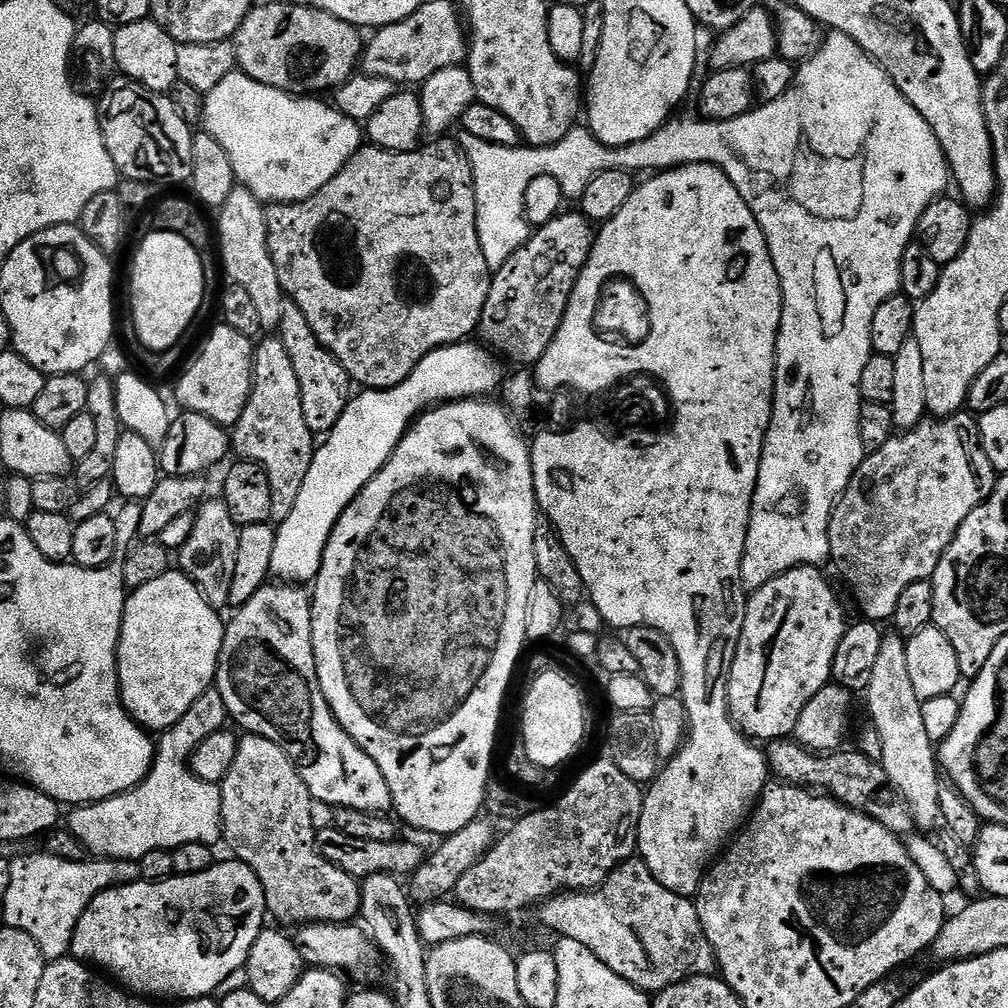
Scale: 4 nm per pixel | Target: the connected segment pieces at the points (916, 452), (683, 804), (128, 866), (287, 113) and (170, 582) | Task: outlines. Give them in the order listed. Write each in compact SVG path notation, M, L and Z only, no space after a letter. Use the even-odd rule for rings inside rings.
M967 410L955 412L953 416L926 418L918 426L893 434L882 450L865 455L846 490L840 493L828 523L831 567L836 567L845 586L852 591L863 619L891 621L906 586L932 579L954 534L990 498L997 479L996 469L990 458L986 458L986 450L982 450L977 417Z
M684 164L681 168L669 168L666 172L658 172L649 175L645 180L648 180L645 184L643 184L643 182L637 183L634 194L630 194L630 199L626 202L626 206L622 206L622 210L618 210L618 214L614 214L614 218L610 218L605 224L599 225L596 233L596 241L592 244L592 249L596 252L600 252L598 258L596 258L596 262L600 264L600 274L602 274L602 276L606 278L608 276L613 276L613 273L616 270L623 270L627 276L638 278L640 285L646 286L648 301L654 302L654 318L657 320L657 332L655 332L654 338L648 341L646 352L644 352L642 356L634 356L636 380L640 380L640 384L612 384L612 388L616 388L616 396L608 398L607 404L604 404L604 408L592 408L592 420L588 420L588 424L584 424L584 428L576 428L576 433L578 433L577 436L537 435L535 439L531 441L530 447L532 449L534 490L536 491L536 503L539 511L543 513L543 515L544 512L548 515L545 516L547 523L551 524L552 529L560 535L562 546L566 546L566 554L570 554L570 558L574 558L574 566L578 566L578 574L582 574L582 582L584 583L584 591L587 599L597 607L598 613L600 613L604 619L605 625L607 625L609 629L621 628L621 630L627 630L629 628L653 628L662 634L666 634L666 638L670 638L670 646L674 646L674 654L678 654L678 666L682 666L682 682L680 683L680 691L678 695L680 699L684 701L684 705L686 706L686 714L688 715L688 735L684 738L684 744L680 747L680 753L667 761L667 763L661 767L656 779L653 780L651 784L647 785L646 791L644 792L642 818L640 819L638 834L636 835L636 846L638 849L639 859L646 862L650 874L654 874L654 878L658 878L658 882L662 882L662 886L666 890L674 890L674 894L692 898L695 897L696 892L700 888L700 884L704 880L704 873L716 863L721 853L729 847L730 841L733 837L735 837L737 833L739 833L741 829L749 823L750 817L752 813L756 811L756 806L759 804L761 796L764 795L765 788L769 787L770 784L767 755L765 755L761 749L759 752L759 750L756 749L759 747L757 747L749 737L745 736L744 733L736 727L736 723L732 721L732 715L728 709L728 675L732 669L734 654L738 650L738 638L742 638L742 626L746 622L746 610L748 609L748 596L746 595L746 589L742 582L742 558L744 557L744 551L746 550L746 534L748 533L748 527L750 526L750 514L752 513L752 503L754 502L754 494L756 493L756 483L758 482L758 470L760 469L760 459L762 458L762 450L764 449L764 439L766 438L768 427L772 421L772 403L776 397L776 343L778 342L778 334L780 333L784 299L782 298L782 286L778 282L778 270L774 270L774 262L770 258L770 250L766 246L766 238L762 234L762 226L758 226L758 222L754 218L750 206L746 206L742 194L738 194L738 190L734 190L734 182L730 182L730 178L726 178L726 174L721 168L714 166L713 164ZM664 380L669 380L672 383L672 392L668 392L668 384L664 384Z
M46 852L12 860L10 887L4 897L3 923L20 929L35 939L45 961L63 959L71 949L78 918L98 893L140 879L140 866L134 860L92 858L82 863L56 859Z
M235 70L226 74L222 82L218 82L212 90L206 93L204 98L204 123L202 128L203 131L209 132L211 136L225 148L226 154L230 157L230 166L234 166L236 183L239 187L249 188L261 202L267 202L269 205L297 204L306 198L310 198L314 194L318 194L318 190L322 190L322 186L326 186L326 182L330 182L330 178L334 178L338 175L342 170L342 166L346 166L348 159L362 147L361 125L355 120L346 118L346 114L339 112L331 103L323 104L320 100L323 99L293 96L290 92L274 90L262 82L254 82L254 78L250 78L245 72Z
M169 570L166 574L162 574L162 578L154 578L154 582L146 582L146 586L138 586L127 593L124 601L124 617L120 627L120 645L116 651L116 669L120 675L120 697L124 703L124 709L141 728L152 734L165 732L170 726L174 726L174 722L178 722L178 718L182 718L182 714L186 714L186 710L190 710L190 706L194 706L194 702L198 702L198 698L202 698L204 692L213 687L216 668L220 664L226 627L225 621L223 619L220 621L220 616L221 613L212 608L210 602L206 602L206 598L200 593L195 582L179 570Z

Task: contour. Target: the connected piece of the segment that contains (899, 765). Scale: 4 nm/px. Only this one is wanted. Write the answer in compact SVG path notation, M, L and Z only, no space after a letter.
M885 635L882 651L874 661L874 675L870 678L866 699L868 712L872 715L871 723L880 739L879 761L884 765L886 774L890 774L892 785L910 806L917 829L928 830L926 828L939 825L938 790L942 772L938 767L938 748L926 735L926 726L922 722L922 702L918 694L914 694L914 686L910 683L905 637Z

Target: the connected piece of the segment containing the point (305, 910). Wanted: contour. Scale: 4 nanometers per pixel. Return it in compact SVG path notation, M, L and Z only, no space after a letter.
M244 734L239 737L240 745L238 746L238 754L234 754L234 763L230 766L230 774L226 774L226 778L220 786L222 794L222 833L223 843L228 843L228 848L233 857L241 860L246 866L250 866L250 870L254 870L254 874L258 878L258 882L262 882L262 890L266 898L266 906L268 907L267 915L272 916L281 925L292 924L291 926L299 926L301 924L347 924L355 921L360 915L360 885L361 881L356 880L350 874L346 874L340 868L334 866L326 858L322 858L322 854L316 845L316 833L318 824L312 821L312 807L314 801L310 790L306 786L306 782L302 782L302 778L298 774L295 764L288 755L285 754L278 746L274 746L274 742L270 742L270 738L258 736L255 734Z

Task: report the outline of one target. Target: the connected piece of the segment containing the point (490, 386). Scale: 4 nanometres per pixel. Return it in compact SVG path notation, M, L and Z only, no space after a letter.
M472 343L448 344L444 348L434 350L426 354L426 358L422 358L422 362L414 366L408 379L398 386L379 390L360 390L349 399L342 418L338 418L338 426L334 426L334 430L323 437L324 445L321 448L319 445L313 451L310 474L306 474L306 482L302 482L302 494L298 494L298 502L294 502L294 510L290 510L290 518L286 518L286 522L282 522L276 528L274 558L270 562L270 570L277 581L293 586L308 586L315 581L322 566L326 542L338 518L350 506L350 502L354 502L357 494L378 475L382 466L386 466L398 442L402 442L402 438L417 416L430 408L453 400L491 397L493 395L491 392L496 392L501 387L506 377L506 370L503 368L505 365L498 359L497 353L479 343L476 343L477 345Z

